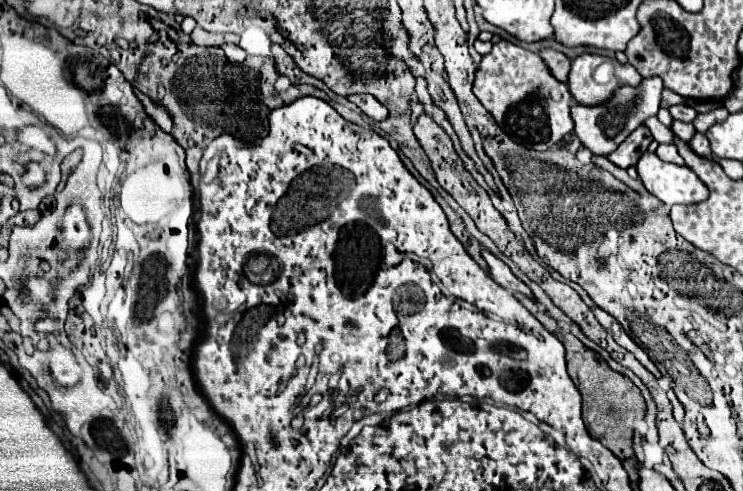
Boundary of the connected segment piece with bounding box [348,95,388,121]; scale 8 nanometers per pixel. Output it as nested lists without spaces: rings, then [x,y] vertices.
[[[350,95],[348,99],[352,103],[356,103],[374,121],[384,121],[388,117],[388,109],[384,105],[380,105],[380,101],[376,101],[376,97],[372,97],[372,95]]]

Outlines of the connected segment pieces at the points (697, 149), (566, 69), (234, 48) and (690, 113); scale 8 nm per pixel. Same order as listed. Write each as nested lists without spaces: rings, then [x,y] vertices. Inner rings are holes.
[[[696,133],[696,135],[694,135],[694,139],[690,141],[690,145],[692,145],[692,151],[694,151],[694,153],[704,155],[704,157],[714,157],[714,155],[712,155],[712,151],[710,151],[710,145],[708,145],[706,135]]]
[[[542,49],[540,51],[540,57],[544,59],[544,63],[550,67],[552,75],[558,79],[558,81],[566,81],[568,79],[568,73],[570,73],[570,59],[556,51],[556,49]]]
[[[224,45],[222,49],[224,49],[224,53],[226,53],[226,57],[230,61],[238,61],[240,63],[240,61],[244,61],[248,57],[248,53],[244,49],[240,49],[238,45]]]
[[[674,105],[670,107],[670,115],[678,121],[694,121],[698,113],[690,105]]]

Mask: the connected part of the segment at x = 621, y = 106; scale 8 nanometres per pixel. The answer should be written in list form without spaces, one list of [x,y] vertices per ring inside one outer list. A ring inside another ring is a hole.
[[[648,77],[642,79],[640,85],[620,85],[616,93],[604,105],[572,105],[572,119],[574,119],[574,133],[588,147],[594,155],[610,155],[636,127],[640,127],[648,117],[654,117],[660,109],[660,95],[662,95],[662,79]]]

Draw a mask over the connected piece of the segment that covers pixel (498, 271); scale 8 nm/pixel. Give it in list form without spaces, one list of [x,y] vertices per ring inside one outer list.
[[[482,249],[482,257],[486,259],[486,263],[488,263],[488,267],[490,267],[490,277],[492,277],[494,281],[498,281],[498,283],[500,283],[504,289],[508,289],[510,293],[520,291],[520,293],[524,293],[526,297],[532,297],[532,299],[534,299],[534,293],[530,291],[530,287],[528,287],[524,281],[520,281],[520,279],[510,271],[510,267],[508,267],[504,261],[496,259],[488,249]]]

